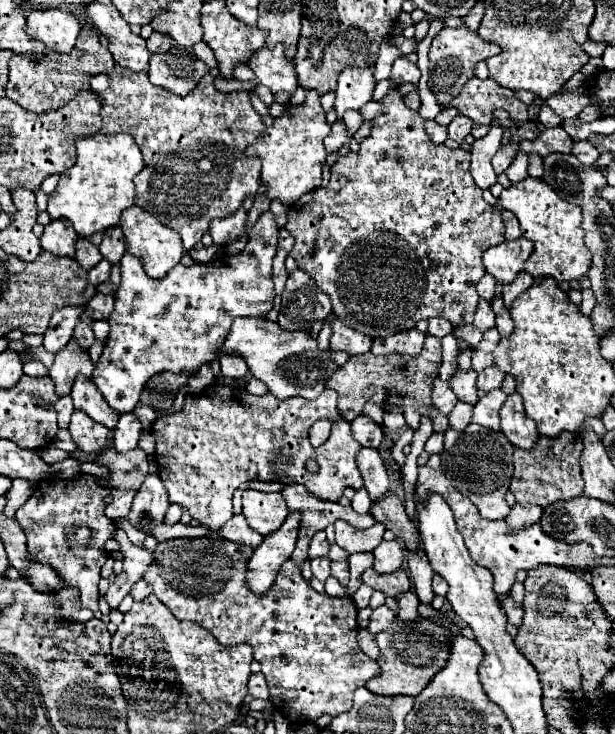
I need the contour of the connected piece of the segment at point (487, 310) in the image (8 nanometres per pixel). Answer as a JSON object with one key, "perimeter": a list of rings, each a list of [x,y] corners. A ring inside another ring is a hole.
{"perimeter":[[[487,300],[479,302],[479,306],[475,310],[473,326],[477,326],[481,332],[485,332],[489,328],[495,328],[495,312],[491,308],[491,302],[487,302]]]}

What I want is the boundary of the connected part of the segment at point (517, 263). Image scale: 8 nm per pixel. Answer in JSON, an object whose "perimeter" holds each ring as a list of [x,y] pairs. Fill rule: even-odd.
{"perimeter":[[[515,238],[505,240],[497,246],[491,246],[483,252],[483,264],[487,274],[491,274],[499,284],[509,284],[517,278],[517,274],[523,270],[523,262],[529,258],[533,250],[531,240],[527,238]]]}

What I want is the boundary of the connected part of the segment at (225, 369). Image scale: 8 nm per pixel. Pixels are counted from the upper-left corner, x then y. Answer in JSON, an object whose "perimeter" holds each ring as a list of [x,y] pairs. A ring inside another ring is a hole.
{"perimeter":[[[223,356],[219,364],[221,364],[221,374],[227,378],[243,378],[247,374],[245,362],[239,356]]]}

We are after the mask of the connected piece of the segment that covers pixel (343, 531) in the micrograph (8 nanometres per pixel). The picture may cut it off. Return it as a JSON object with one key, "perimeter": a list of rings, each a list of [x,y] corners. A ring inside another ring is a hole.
{"perimeter":[[[345,520],[335,522],[337,544],[343,550],[347,550],[349,554],[375,550],[377,544],[381,544],[381,540],[383,540],[383,532],[385,532],[385,524],[379,524],[379,522],[375,522],[371,528],[365,528],[365,530],[355,528]]]}

